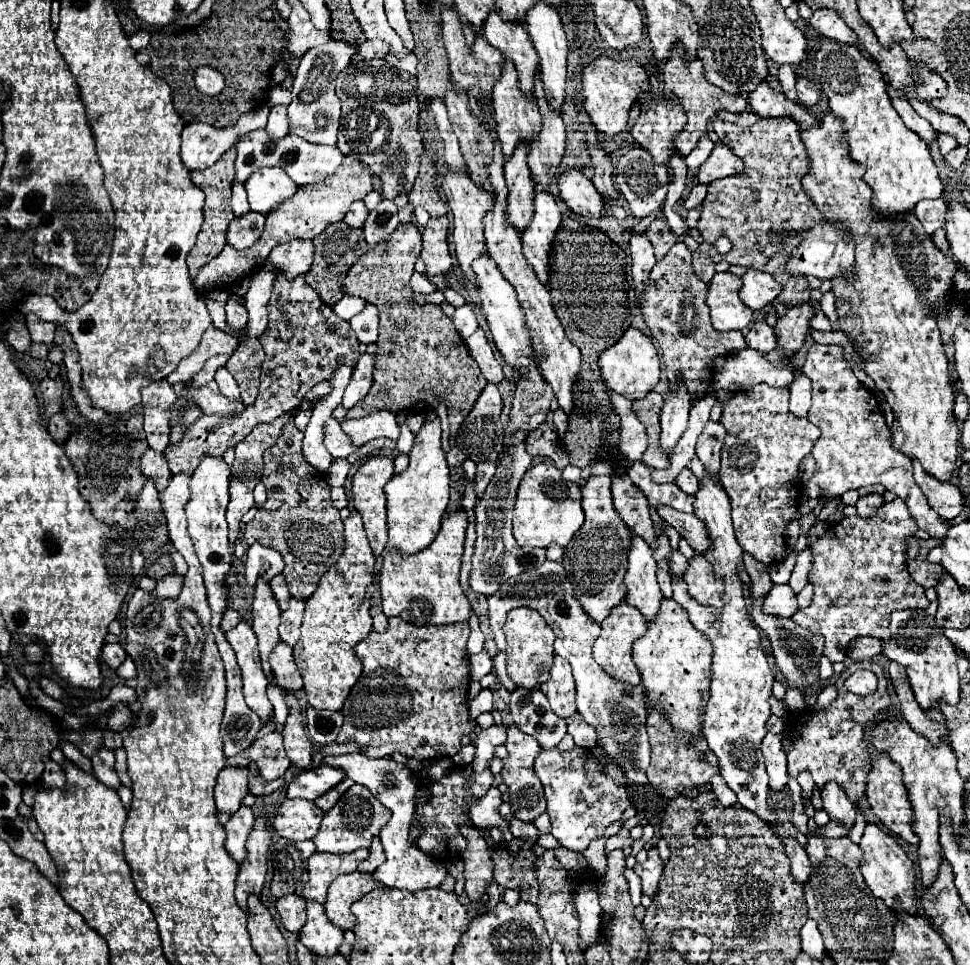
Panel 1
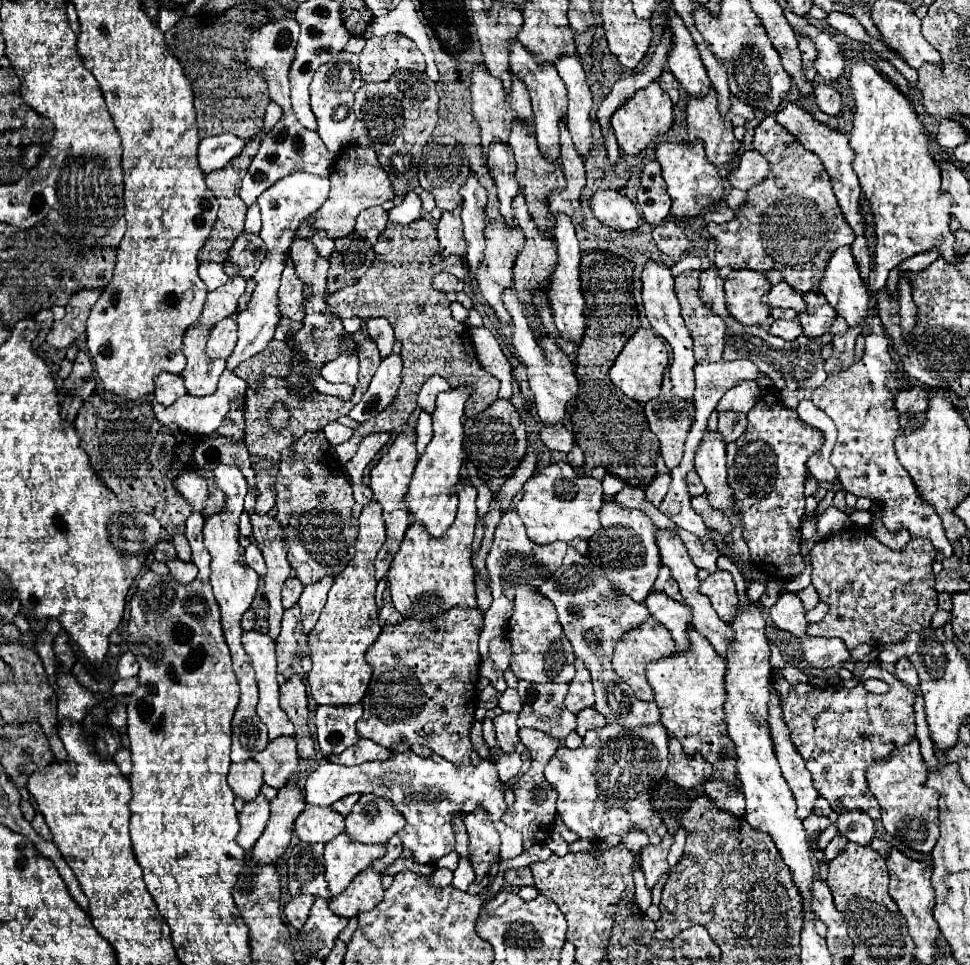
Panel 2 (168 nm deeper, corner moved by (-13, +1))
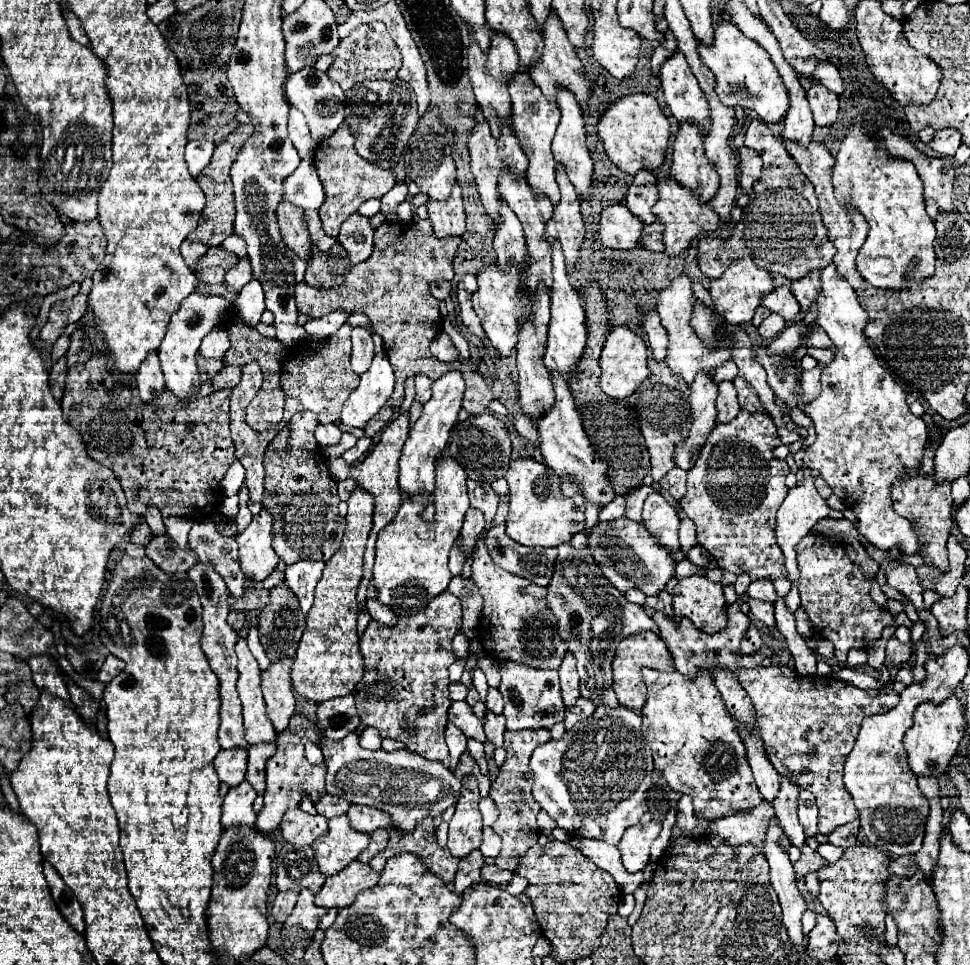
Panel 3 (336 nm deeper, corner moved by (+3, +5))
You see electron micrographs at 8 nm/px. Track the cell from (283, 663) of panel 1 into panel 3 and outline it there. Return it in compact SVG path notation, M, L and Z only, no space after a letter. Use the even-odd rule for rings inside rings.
M286 584L272 588L270 602L262 610L258 624L260 644L270 662L282 660L282 656L294 658L304 628L304 614L298 608L296 596Z

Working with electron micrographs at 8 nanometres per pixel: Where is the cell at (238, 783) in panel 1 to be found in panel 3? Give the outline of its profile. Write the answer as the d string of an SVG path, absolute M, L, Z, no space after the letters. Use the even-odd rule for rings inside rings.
M232 748L232 750L220 750L214 758L214 768L218 778L234 788L246 778L246 758L248 752L244 748Z

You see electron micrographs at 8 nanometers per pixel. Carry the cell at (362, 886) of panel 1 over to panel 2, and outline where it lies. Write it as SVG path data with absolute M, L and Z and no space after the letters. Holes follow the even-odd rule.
M368 868L350 882L346 892L342 892L330 900L330 910L336 916L354 918L358 912L372 910L376 904L382 902L382 898L384 898L382 874Z

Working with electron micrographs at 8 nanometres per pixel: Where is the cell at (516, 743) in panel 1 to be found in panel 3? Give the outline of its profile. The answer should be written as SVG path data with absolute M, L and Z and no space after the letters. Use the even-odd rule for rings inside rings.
M540 728L540 730L506 730L504 734L504 748L508 752L508 758L504 766L500 768L498 778L494 780L490 788L490 798L494 800L498 808L498 820L494 822L492 830L502 836L502 852L496 856L496 866L514 872L518 866L518 858L526 854L528 848L532 848L538 840L538 824L536 816L540 812L540 804L532 796L532 772L528 768L530 754L534 752L536 746L544 744L550 740L550 730Z

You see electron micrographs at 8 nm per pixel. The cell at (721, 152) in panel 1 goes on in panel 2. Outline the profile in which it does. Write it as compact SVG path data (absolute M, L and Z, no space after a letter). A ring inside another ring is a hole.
M748 150L748 152L742 154L740 164L738 164L736 168L732 168L728 180L730 180L732 188L750 190L752 186L756 186L756 184L760 184L762 180L766 180L768 172L770 172L768 160L766 160L760 152Z

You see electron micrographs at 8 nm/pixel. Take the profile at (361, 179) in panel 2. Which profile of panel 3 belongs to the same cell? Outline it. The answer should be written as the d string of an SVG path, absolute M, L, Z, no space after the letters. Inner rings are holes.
M342 124L334 136L324 140L314 150L314 164L320 176L320 182L326 192L326 200L320 206L320 220L324 226L324 232L332 238L336 238L336 232L340 230L340 224L354 214L362 202L368 198L382 198L392 186L396 184L396 176L390 170L382 170L374 164L368 164L362 156L358 156L354 148L354 136L348 132L346 124Z

